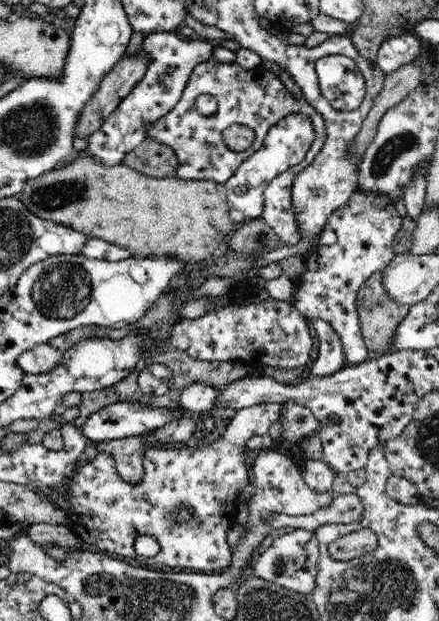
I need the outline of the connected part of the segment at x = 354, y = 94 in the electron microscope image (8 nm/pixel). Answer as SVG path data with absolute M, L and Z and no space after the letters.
M327 55L317 59L315 70L323 98L339 111L353 111L361 106L366 82L355 60L347 56Z

